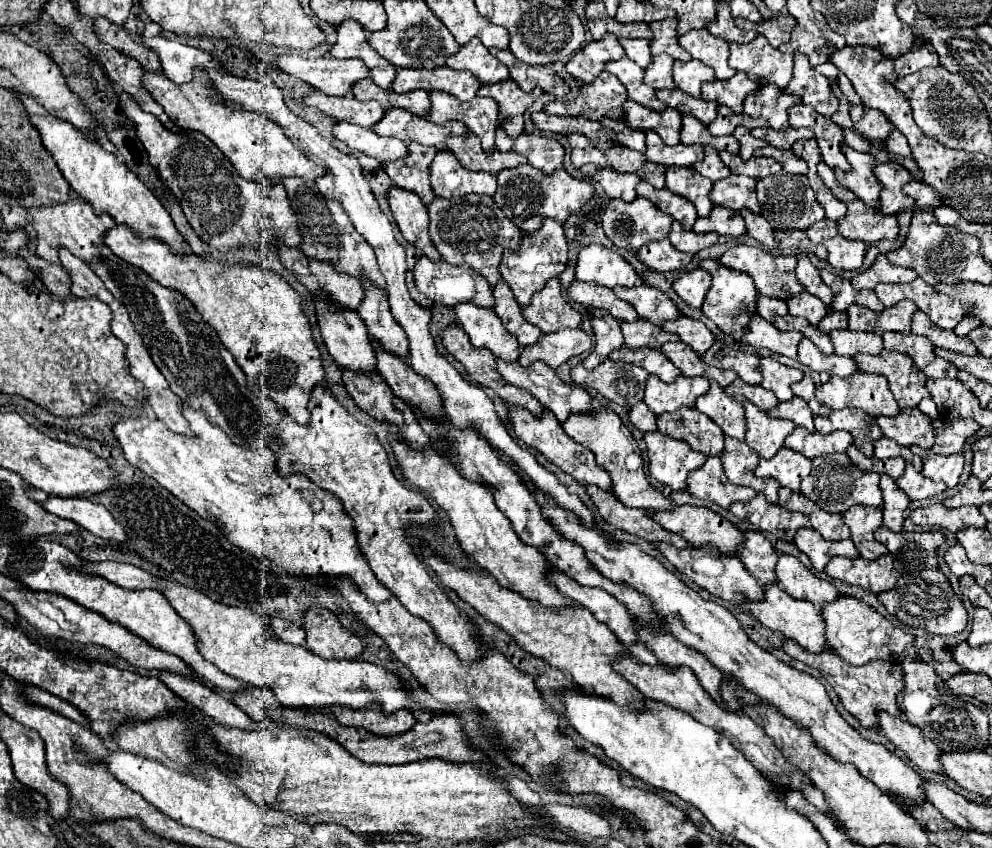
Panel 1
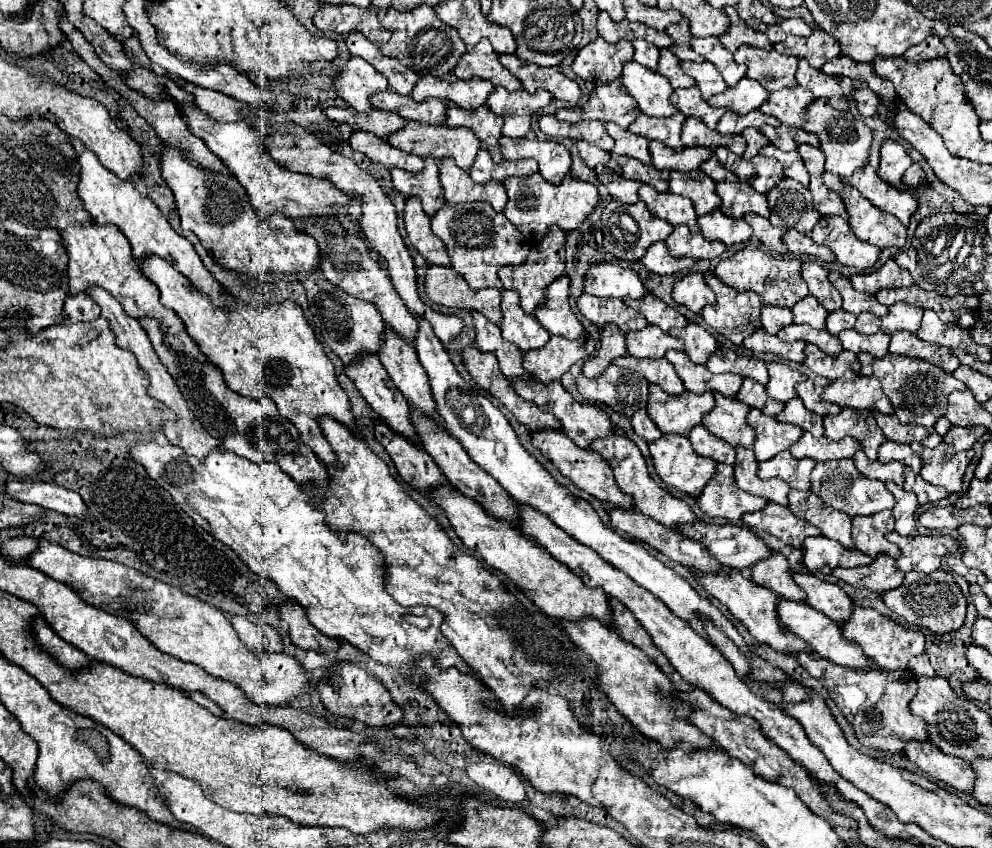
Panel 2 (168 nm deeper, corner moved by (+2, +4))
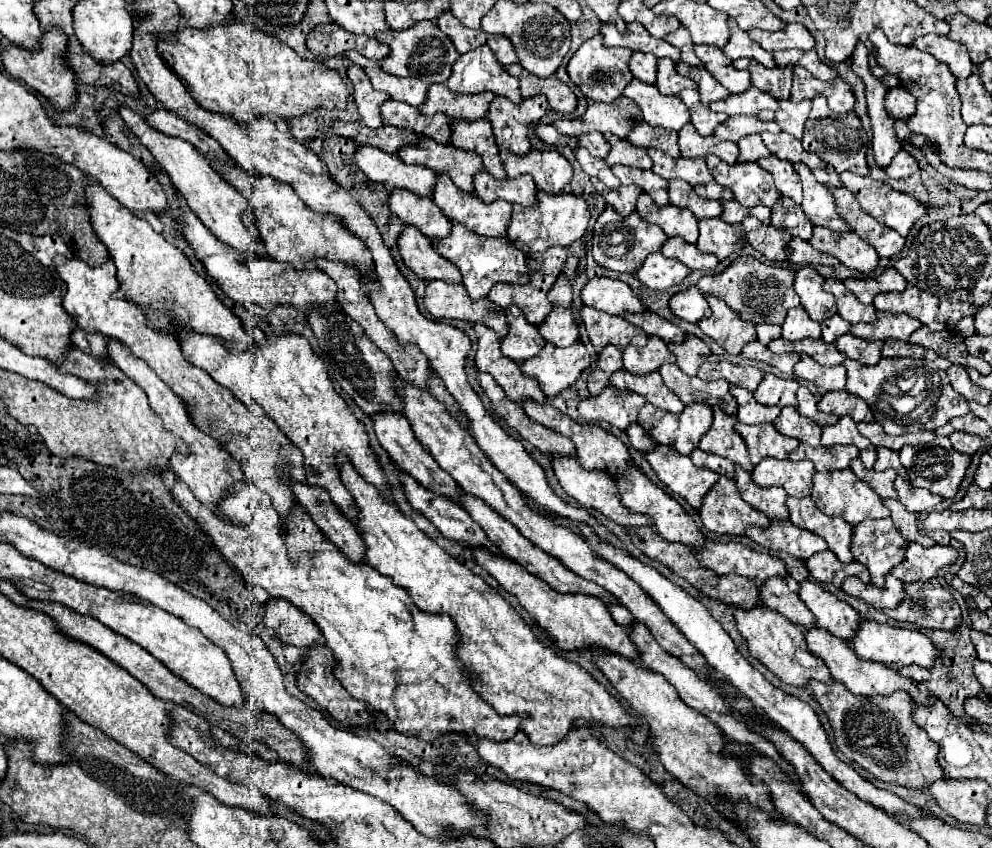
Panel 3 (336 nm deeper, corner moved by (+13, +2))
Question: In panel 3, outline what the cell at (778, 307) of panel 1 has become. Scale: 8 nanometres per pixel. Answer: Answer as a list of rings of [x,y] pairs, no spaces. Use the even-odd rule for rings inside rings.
[[[759,324],[757,326],[757,340],[761,342],[761,344],[769,344],[771,340],[775,340],[775,338],[779,338],[781,336],[781,326],[767,326],[767,324]]]

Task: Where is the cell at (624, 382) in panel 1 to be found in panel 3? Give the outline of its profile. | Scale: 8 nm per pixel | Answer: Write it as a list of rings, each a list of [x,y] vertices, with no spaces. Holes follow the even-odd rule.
[[[607,386],[603,394],[597,398],[585,398],[579,402],[579,414],[591,424],[609,422],[611,426],[625,430],[629,424],[637,420],[637,414],[645,398],[639,394],[631,394],[631,390],[615,390],[615,386]]]

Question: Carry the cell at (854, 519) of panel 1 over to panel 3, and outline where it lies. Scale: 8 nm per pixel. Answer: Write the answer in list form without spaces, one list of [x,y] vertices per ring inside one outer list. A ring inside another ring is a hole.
[[[891,518],[867,520],[853,526],[851,552],[857,562],[865,564],[873,586],[883,586],[883,576],[903,560],[907,540],[895,530]]]

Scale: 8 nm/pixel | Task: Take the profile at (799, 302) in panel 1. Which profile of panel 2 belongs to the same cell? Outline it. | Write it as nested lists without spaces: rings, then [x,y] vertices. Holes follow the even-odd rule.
[[[814,296],[802,298],[794,308],[794,322],[796,324],[810,324],[812,328],[824,330],[826,328],[826,316],[828,312],[814,300]]]

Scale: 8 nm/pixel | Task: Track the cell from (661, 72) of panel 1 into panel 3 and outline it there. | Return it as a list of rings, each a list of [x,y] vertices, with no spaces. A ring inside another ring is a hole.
[[[661,58],[657,62],[657,82],[655,86],[659,88],[661,94],[677,96],[683,88],[695,88],[695,82],[677,74],[675,64],[669,58]]]

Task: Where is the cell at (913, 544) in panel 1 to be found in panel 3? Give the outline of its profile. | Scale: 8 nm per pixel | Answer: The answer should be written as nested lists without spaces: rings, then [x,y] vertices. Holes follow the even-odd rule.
[[[909,544],[905,550],[905,560],[891,570],[901,582],[927,582],[937,574],[941,566],[953,564],[957,560],[957,550],[951,546],[931,546],[923,548],[919,544]]]

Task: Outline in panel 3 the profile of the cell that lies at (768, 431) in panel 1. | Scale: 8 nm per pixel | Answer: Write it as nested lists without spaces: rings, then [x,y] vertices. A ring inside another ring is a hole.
[[[735,424],[735,430],[743,436],[753,466],[759,464],[759,460],[773,456],[773,458],[787,458],[791,450],[799,446],[799,440],[783,436],[775,430],[773,424],[759,424],[759,426],[749,426],[749,424]]]

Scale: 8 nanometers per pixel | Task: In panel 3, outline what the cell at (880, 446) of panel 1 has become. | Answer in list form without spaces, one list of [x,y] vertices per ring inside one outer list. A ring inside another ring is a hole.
[[[877,448],[877,460],[875,460],[873,470],[881,472],[881,470],[887,470],[887,468],[895,468],[895,470],[901,468],[899,454],[897,454],[895,450],[883,450],[883,448]]]

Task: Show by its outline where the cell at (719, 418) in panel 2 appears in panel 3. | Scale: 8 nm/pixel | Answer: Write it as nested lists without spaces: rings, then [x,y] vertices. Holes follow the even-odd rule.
[[[713,406],[713,424],[707,430],[707,434],[703,434],[699,448],[705,452],[723,456],[751,472],[753,464],[749,460],[747,446],[745,446],[741,434],[733,428],[735,422],[737,422],[735,416],[727,414],[725,410],[719,410],[719,406]]]

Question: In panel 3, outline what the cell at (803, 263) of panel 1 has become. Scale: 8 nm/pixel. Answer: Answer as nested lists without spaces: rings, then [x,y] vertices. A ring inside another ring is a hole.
[[[801,268],[795,274],[795,292],[807,314],[821,322],[835,314],[835,298],[823,290],[823,276],[813,268]]]

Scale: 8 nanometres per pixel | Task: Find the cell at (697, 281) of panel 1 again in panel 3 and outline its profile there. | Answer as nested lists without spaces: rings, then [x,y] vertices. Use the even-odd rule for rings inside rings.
[[[691,286],[687,290],[681,290],[681,292],[673,294],[671,296],[671,302],[669,302],[669,308],[671,308],[671,312],[677,318],[687,320],[687,322],[693,322],[693,324],[711,314],[707,300],[699,292],[697,286]]]

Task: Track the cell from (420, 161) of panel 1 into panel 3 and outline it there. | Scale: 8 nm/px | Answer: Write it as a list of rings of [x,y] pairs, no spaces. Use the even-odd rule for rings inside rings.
[[[393,188],[389,192],[389,208],[405,224],[417,226],[429,238],[445,238],[451,234],[451,220],[445,218],[443,210],[439,210],[429,196]]]

